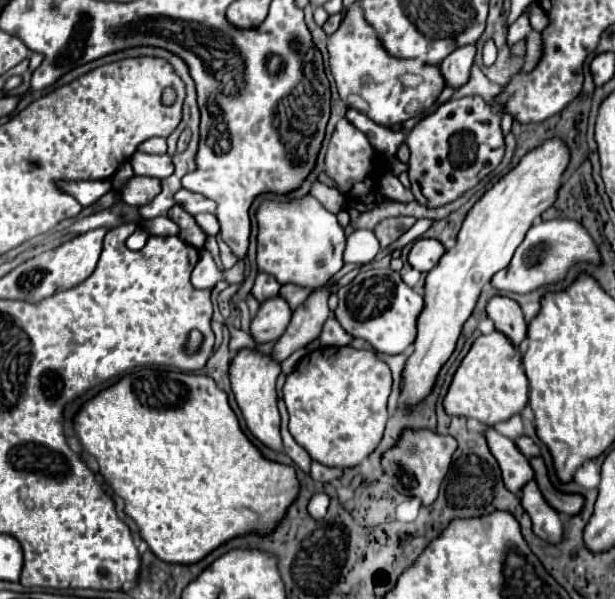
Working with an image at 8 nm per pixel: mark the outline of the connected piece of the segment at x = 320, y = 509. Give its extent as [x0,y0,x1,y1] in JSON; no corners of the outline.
[309,493,331,517]

